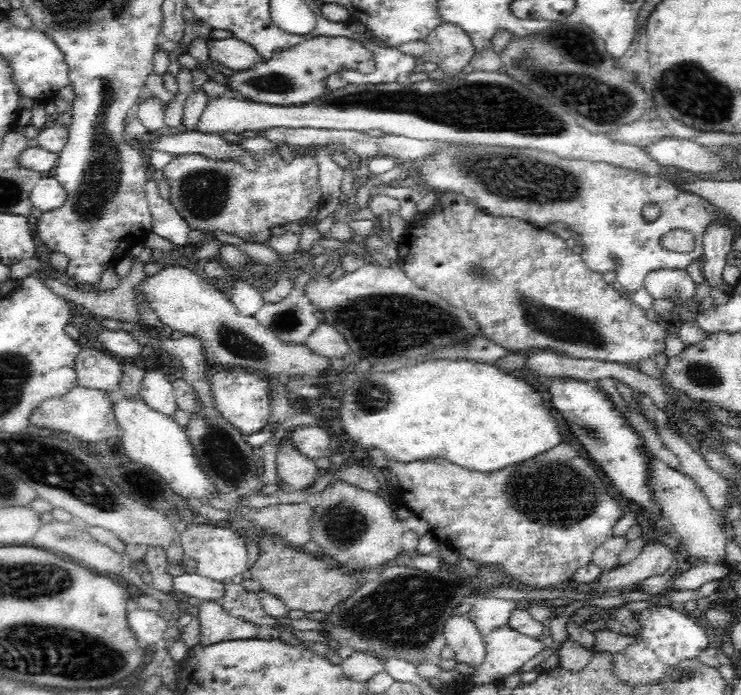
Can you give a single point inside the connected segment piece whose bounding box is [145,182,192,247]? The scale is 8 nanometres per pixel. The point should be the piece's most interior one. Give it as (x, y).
(167, 222)

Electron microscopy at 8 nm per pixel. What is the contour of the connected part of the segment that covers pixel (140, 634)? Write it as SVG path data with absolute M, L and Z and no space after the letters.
M138 607L127 614L127 621L139 640L155 645L163 640L164 632L168 630L167 616L158 611Z

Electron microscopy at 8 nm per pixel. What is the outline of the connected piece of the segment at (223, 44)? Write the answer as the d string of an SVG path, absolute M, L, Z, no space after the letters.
M233 37L225 40L208 38L204 40L204 43L206 43L210 58L216 60L224 68L241 71L262 59L252 45Z

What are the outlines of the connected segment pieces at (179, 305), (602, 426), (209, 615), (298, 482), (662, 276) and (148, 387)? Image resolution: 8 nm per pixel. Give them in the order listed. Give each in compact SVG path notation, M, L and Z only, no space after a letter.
M170 265L156 272L152 276L145 275L138 284L132 286L134 293L134 311L136 316L139 310L150 308L163 326L168 326L174 332L180 332L183 336L190 336L195 340L200 341L201 350L204 353L205 360L210 365L225 365L231 368L250 368L259 372L276 375L284 370L291 370L291 377L302 375L306 379L311 379L318 386L320 384L320 376L322 372L329 367L329 357L322 354L316 354L310 350L307 345L294 346L282 345L268 328L258 324L254 317L245 317L240 315L234 308L230 298L225 296L210 280L207 275L198 275L194 271L180 265Z
M558 379L550 380L550 384L552 386L548 388L550 392L548 402L568 420L568 424L572 424L570 430L578 440L582 440L580 444L588 450L588 454L600 466L604 476L608 476L610 482L632 502L640 504L642 508L650 506L651 510L659 512L645 488L647 471L639 452L643 439L625 423L621 414L613 408L611 401L596 388L595 384L590 386L580 381Z
M200 602L200 640L202 647L228 640L256 638L263 634L259 626L230 616L220 603Z
M286 437L279 444L276 465L279 481L300 492L312 488L320 473L315 462L293 450Z
M656 268L656 270L650 270L643 280L643 286L652 298L676 298L676 304L687 303L695 292L695 283L686 269Z
M144 370L140 380L139 396L154 410L173 416L175 400L173 382L160 370Z

